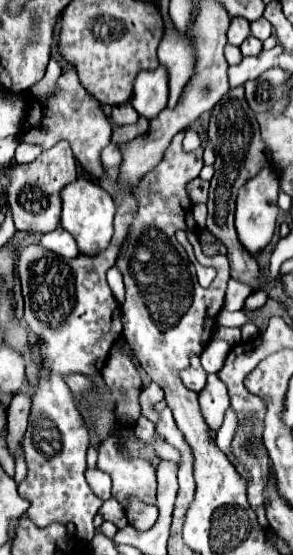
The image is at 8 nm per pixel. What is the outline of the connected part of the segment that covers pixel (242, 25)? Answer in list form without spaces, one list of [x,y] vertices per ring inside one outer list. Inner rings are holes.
[[[234,17],[228,29],[228,43],[242,45],[242,41],[250,35],[250,21],[244,17]]]

